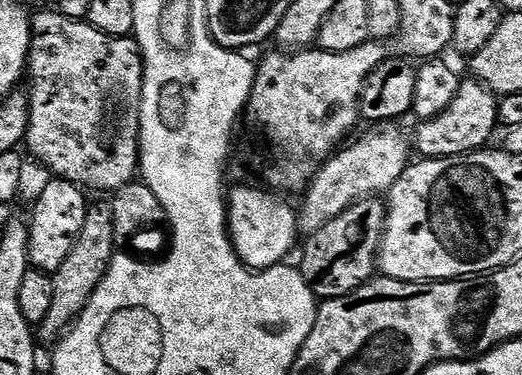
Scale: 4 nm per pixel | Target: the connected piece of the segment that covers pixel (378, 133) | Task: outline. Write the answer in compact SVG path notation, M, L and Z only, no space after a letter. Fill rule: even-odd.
M394 121L376 125L364 138L353 142L332 154L307 186L301 198L303 203L297 206L300 235L316 234L318 230L325 228L325 224L329 224L329 220L337 220L337 216L341 216L341 212L348 210L355 202L361 202L379 192L375 190L390 190L413 158L413 146L408 135L406 138L402 128Z

